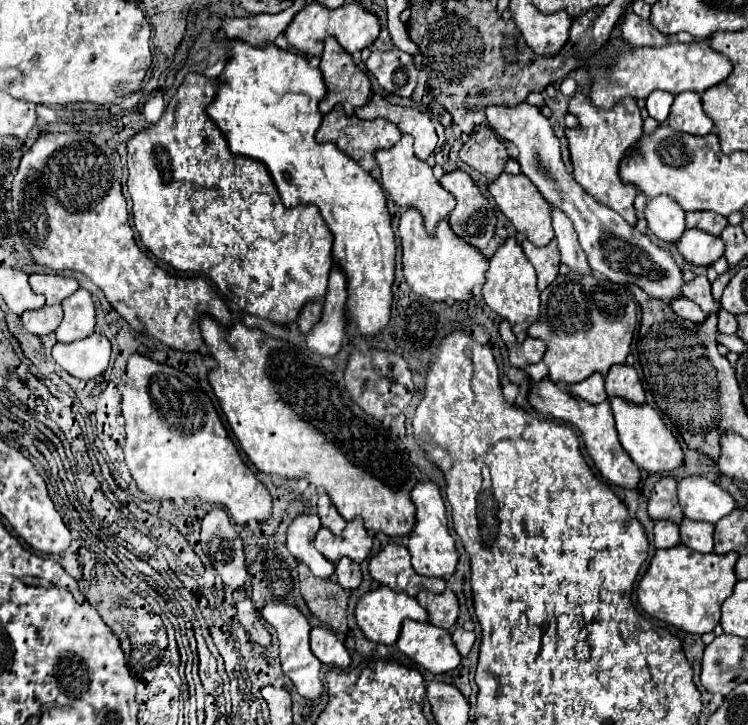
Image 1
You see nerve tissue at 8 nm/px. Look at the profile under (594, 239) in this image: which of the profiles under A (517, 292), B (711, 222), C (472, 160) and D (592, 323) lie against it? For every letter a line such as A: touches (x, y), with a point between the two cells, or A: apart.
A: apart
B: apart
C: touches (495, 132)
D: touches (615, 282)

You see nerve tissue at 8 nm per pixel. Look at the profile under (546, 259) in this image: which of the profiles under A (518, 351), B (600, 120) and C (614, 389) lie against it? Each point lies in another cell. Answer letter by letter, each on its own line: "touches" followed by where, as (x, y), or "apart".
A: apart
B: apart
C: apart

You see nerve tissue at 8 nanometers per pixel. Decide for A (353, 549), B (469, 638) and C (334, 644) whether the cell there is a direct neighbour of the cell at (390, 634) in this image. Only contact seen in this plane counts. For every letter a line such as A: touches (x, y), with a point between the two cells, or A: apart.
A: apart
B: apart
C: apart

